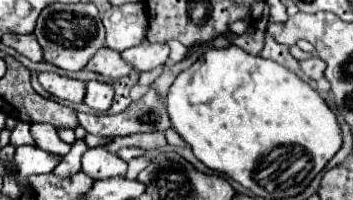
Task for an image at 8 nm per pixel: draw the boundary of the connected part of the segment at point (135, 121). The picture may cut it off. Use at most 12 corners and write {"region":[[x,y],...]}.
{"region":[[150,86],[120,114],[82,114],[90,134],[130,136],[170,128],[166,102]]}

